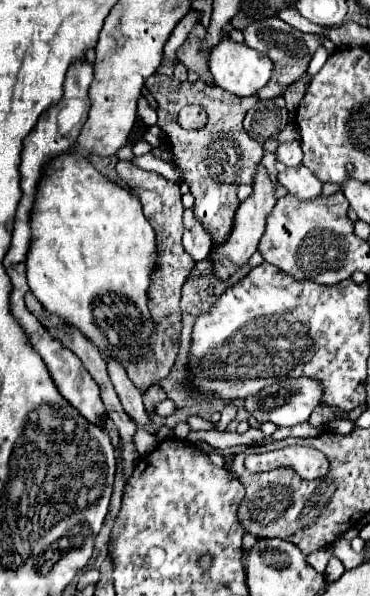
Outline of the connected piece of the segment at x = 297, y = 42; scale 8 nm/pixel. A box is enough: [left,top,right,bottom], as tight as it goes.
[245,18,323,98]

